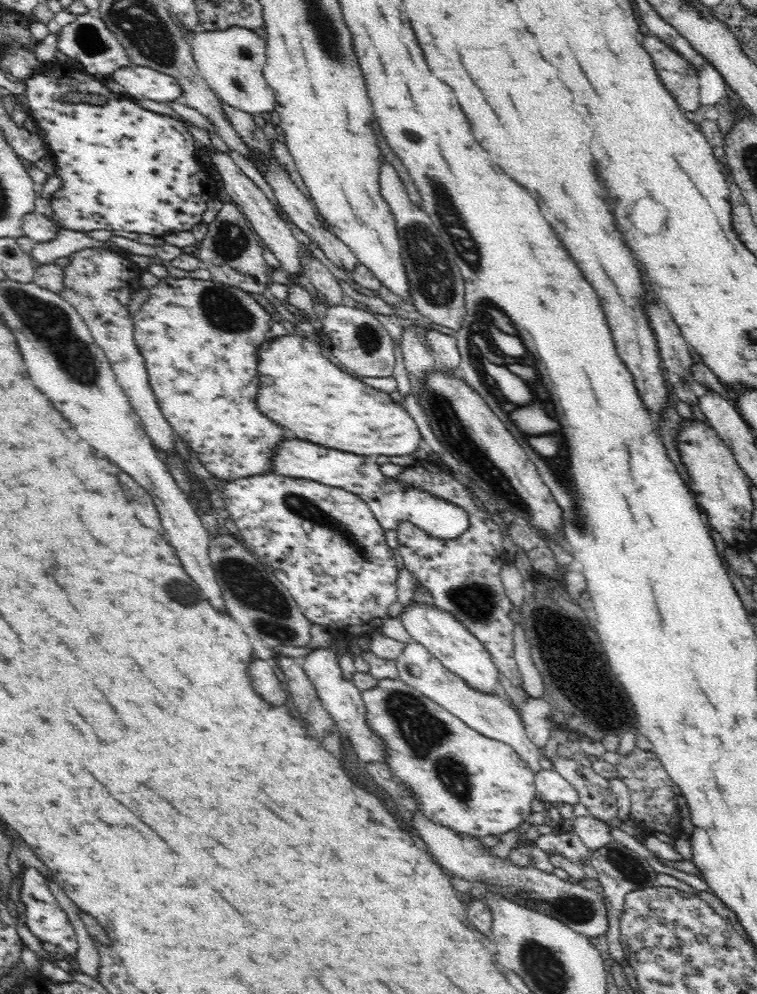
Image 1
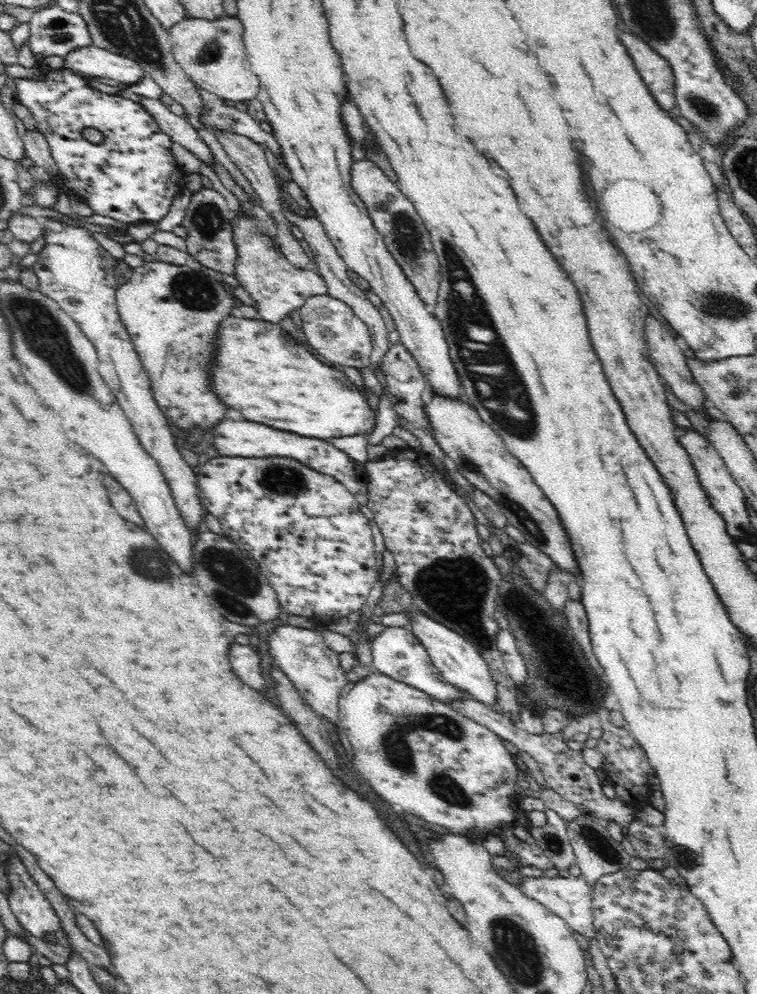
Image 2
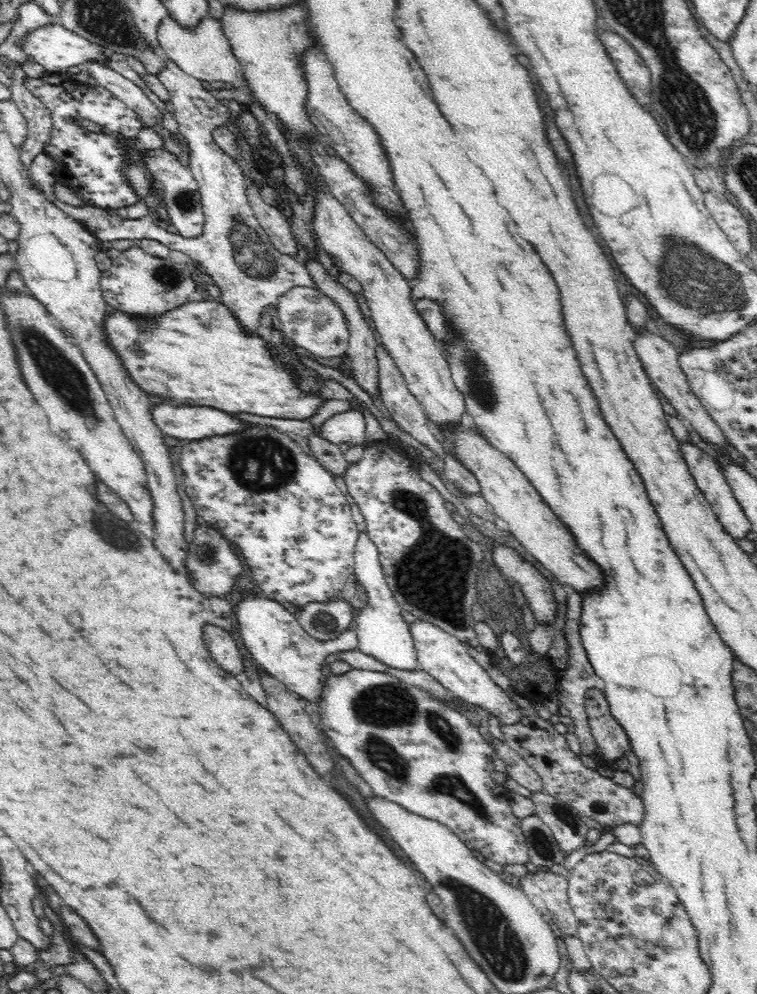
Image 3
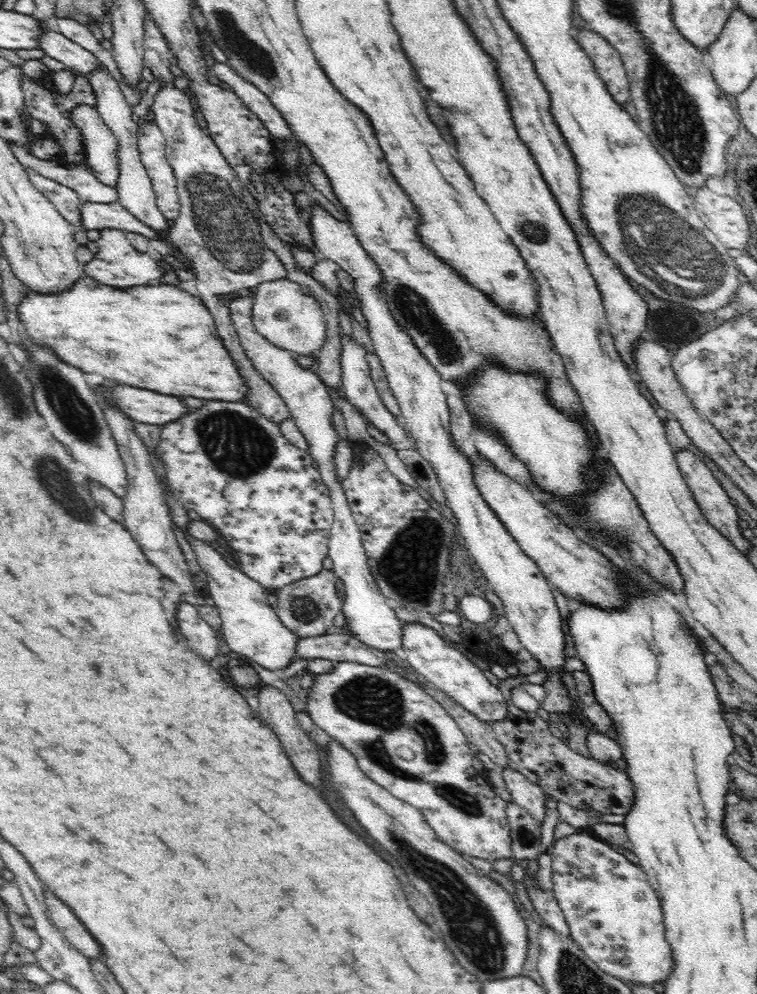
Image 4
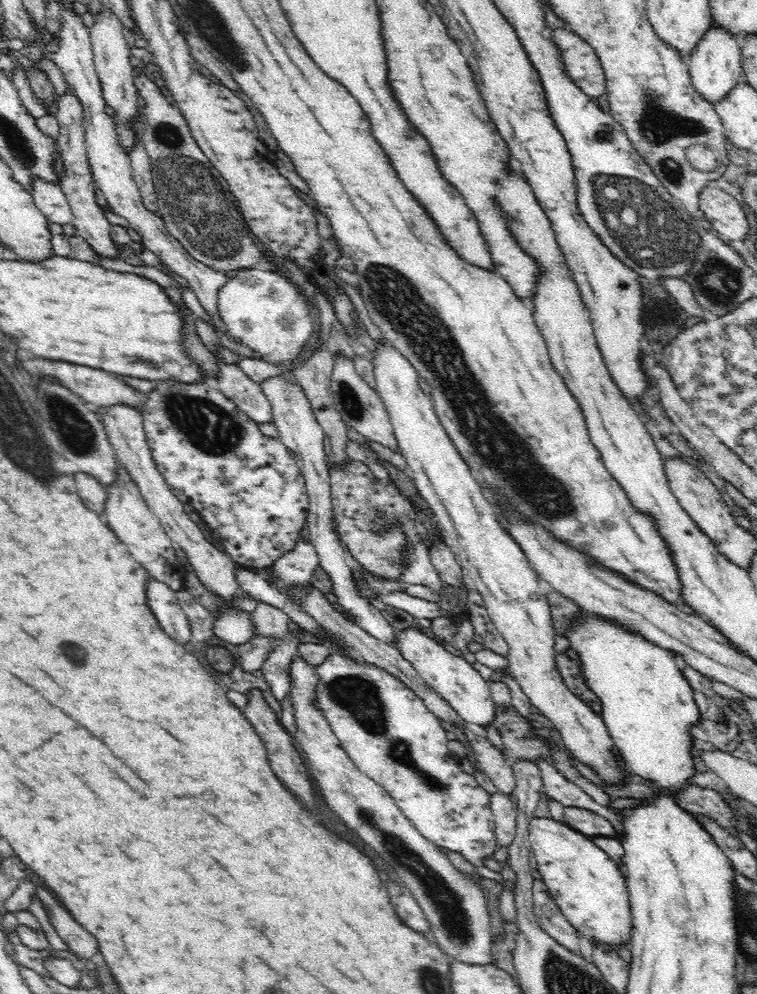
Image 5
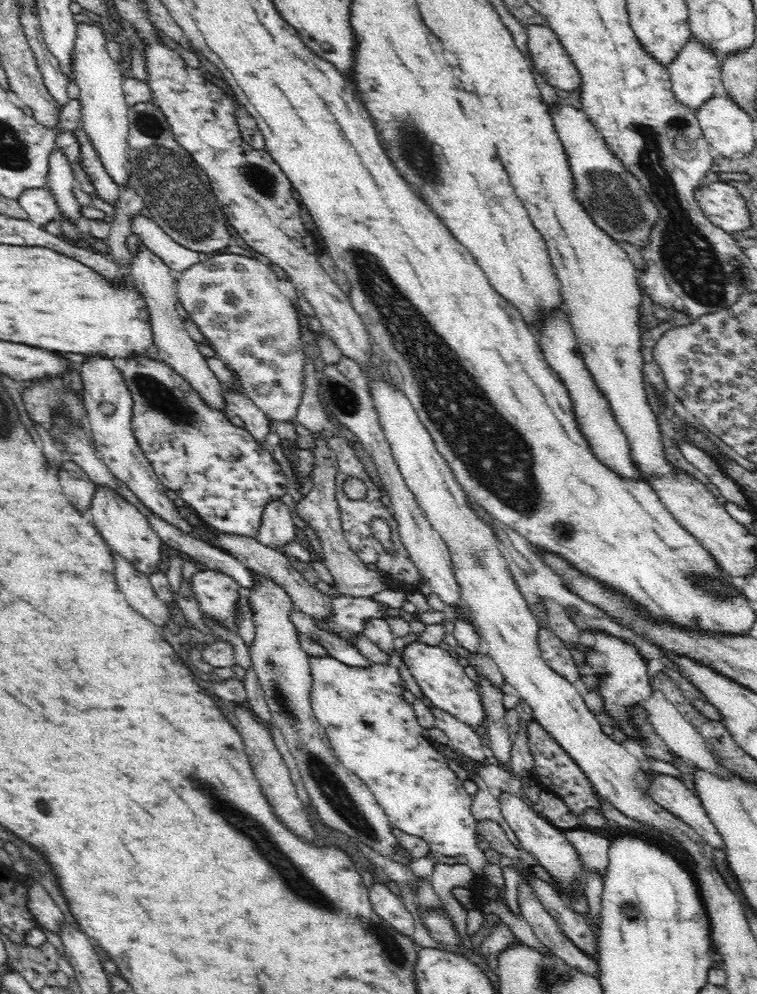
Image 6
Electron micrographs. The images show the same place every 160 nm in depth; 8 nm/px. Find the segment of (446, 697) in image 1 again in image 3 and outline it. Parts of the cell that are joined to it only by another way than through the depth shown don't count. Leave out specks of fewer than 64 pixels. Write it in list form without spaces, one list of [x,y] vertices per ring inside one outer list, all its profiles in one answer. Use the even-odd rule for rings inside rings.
[[[359,534],[353,557],[355,558],[357,583],[366,588],[371,601],[368,602],[368,606],[361,610],[359,617],[354,618],[353,627],[358,635],[359,651],[384,665],[390,665],[392,669],[412,671],[412,673],[424,671],[417,662],[409,624],[404,621],[400,605],[395,602],[384,576],[382,563],[379,559],[379,550],[368,535]]]

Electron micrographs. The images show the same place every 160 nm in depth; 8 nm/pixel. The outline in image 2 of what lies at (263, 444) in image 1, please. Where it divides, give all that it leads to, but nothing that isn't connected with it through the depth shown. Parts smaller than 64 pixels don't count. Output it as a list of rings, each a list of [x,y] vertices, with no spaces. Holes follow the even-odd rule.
[[[148,262],[133,268],[126,284],[116,289],[120,319],[132,338],[147,371],[153,396],[167,420],[189,431],[209,429],[218,419],[237,415],[214,391],[211,377],[220,350],[220,326],[232,318],[232,310],[241,304],[224,276],[210,276],[187,265]]]

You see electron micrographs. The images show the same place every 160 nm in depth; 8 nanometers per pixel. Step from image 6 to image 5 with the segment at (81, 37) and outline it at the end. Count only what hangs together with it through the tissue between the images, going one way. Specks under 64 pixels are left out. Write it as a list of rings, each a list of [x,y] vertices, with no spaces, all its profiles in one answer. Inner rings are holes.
[[[102,6],[101,9],[94,14],[96,23],[89,28],[90,38],[95,58],[96,72],[103,88],[104,98],[107,105],[114,110],[114,121],[118,125],[119,139],[126,150],[130,150],[134,146],[134,131],[127,124],[127,120],[134,118],[138,113],[138,90],[134,85],[134,78],[138,71],[138,64],[130,53],[130,46],[126,41],[126,33],[123,31],[122,21],[111,10]]]

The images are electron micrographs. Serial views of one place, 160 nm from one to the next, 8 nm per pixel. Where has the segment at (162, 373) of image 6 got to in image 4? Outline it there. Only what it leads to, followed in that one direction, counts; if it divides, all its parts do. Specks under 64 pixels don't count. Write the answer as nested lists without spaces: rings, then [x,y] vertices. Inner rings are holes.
[[[206,399],[202,408],[184,420],[162,426],[159,447],[165,466],[164,480],[175,498],[222,534],[240,562],[239,569],[268,592],[278,592],[324,570],[334,520],[329,488],[316,470],[316,461],[284,437],[279,423],[268,420],[246,403]]]

